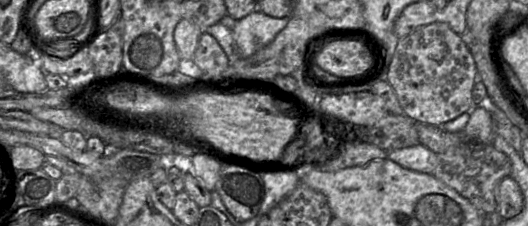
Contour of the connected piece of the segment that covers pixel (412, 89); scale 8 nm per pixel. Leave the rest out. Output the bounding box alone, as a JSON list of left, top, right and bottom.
[385,22,478,126]

